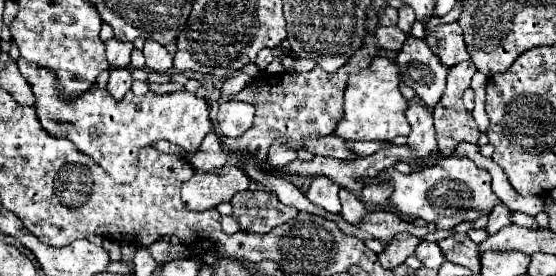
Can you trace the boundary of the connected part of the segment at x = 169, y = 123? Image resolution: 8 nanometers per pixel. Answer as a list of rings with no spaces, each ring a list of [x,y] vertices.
[[[22,57],[16,61],[16,65],[34,91],[36,115],[44,131],[52,137],[64,137],[72,141],[80,153],[90,155],[116,183],[132,183],[136,179],[138,153],[144,147],[166,139],[180,145],[188,153],[196,153],[202,145],[202,139],[212,129],[206,101],[190,91],[178,91],[170,95],[146,93],[142,97],[128,91],[120,101],[116,101],[106,89],[92,87],[86,95],[82,95],[82,99],[64,103],[58,99],[54,75],[50,75],[46,67],[38,67]]]

